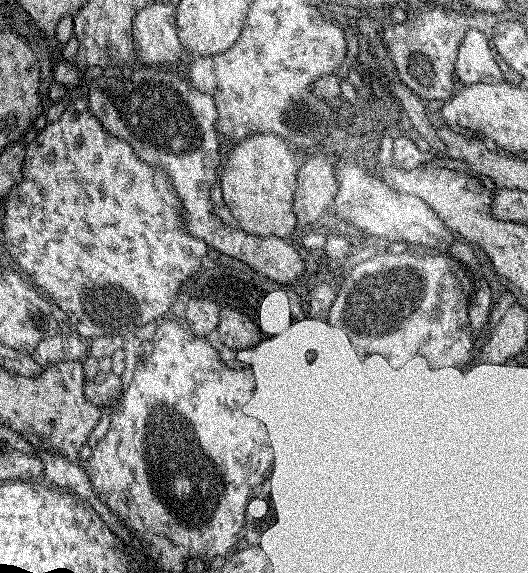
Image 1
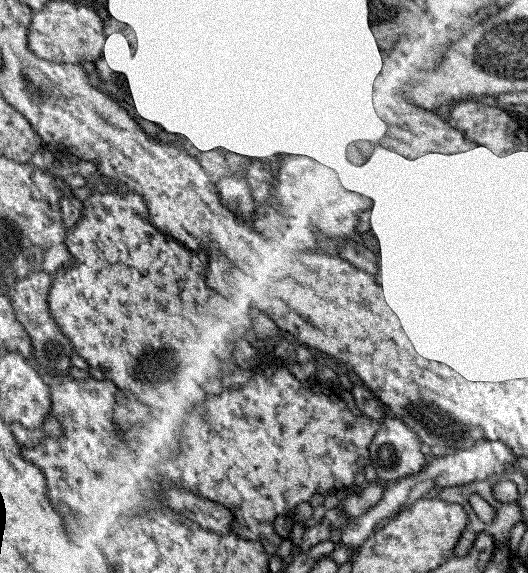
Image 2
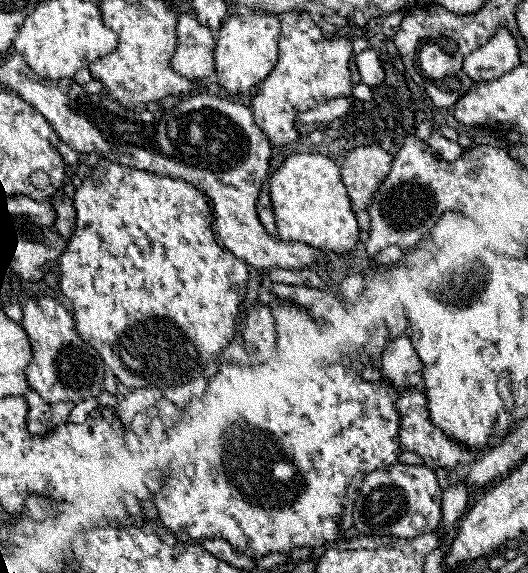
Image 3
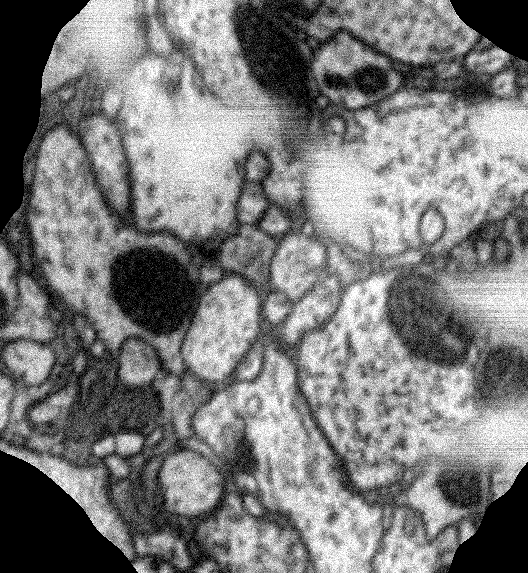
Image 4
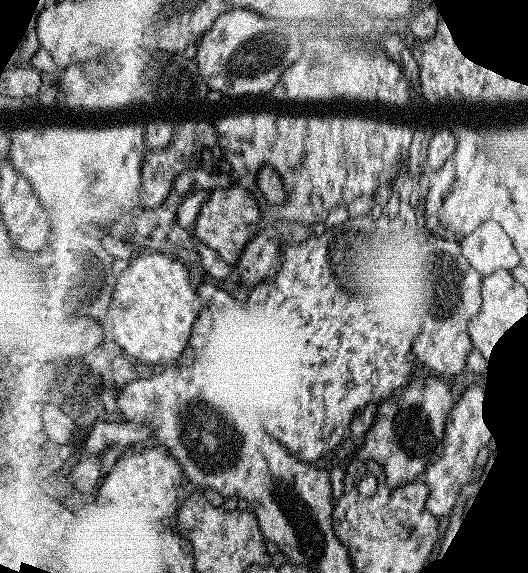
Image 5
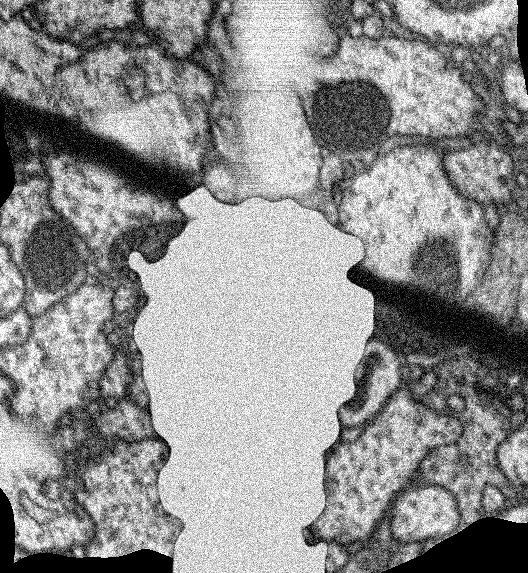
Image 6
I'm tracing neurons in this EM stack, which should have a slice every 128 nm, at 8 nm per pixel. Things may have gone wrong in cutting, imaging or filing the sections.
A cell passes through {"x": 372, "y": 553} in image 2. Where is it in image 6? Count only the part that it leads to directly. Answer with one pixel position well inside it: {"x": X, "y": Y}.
{"x": 348, "y": 498}

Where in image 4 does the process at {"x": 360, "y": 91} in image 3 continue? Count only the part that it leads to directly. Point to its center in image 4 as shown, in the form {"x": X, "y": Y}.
{"x": 129, "y": 442}

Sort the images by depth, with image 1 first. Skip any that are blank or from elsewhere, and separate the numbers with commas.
1, 3, 5, 4, 6, 2

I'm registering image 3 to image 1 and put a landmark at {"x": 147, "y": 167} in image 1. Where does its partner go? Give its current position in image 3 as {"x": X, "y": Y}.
{"x": 189, "y": 191}

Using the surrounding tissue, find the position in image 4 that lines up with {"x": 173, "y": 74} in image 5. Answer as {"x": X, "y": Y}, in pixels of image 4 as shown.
{"x": 281, "y": 54}

